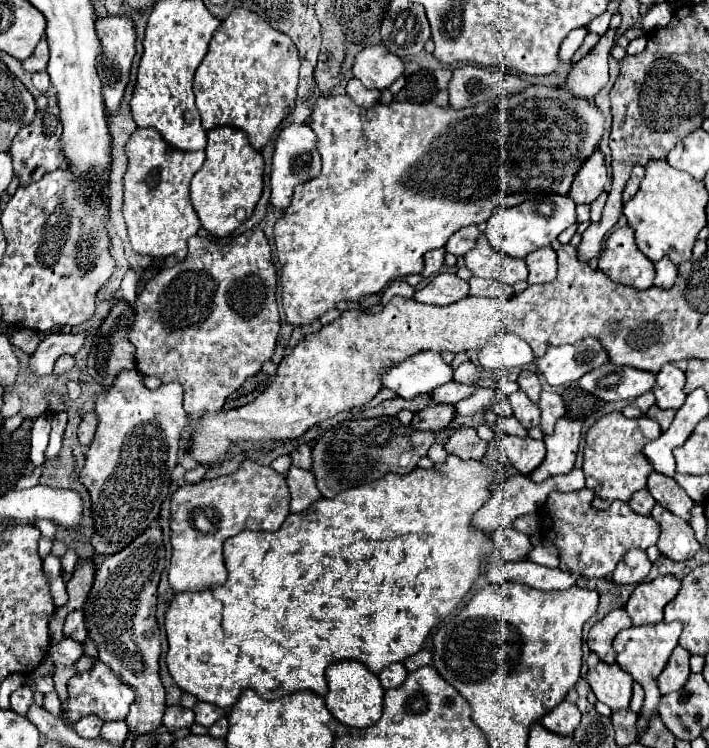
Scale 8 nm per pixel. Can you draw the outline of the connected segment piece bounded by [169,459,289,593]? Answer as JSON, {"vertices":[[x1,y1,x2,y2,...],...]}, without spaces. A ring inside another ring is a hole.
{"vertices":[[251,459,225,477,203,479,199,483,187,483,179,487,171,497,171,563,169,583,175,593,201,591,215,583,225,583,227,569,223,563,225,539,241,533,243,529,273,532,289,515,289,489,283,475,277,475,271,467,263,467],[201,513,211,521,209,533,195,527,195,515]]}

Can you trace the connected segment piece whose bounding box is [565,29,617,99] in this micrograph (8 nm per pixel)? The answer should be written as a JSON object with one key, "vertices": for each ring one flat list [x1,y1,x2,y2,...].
{"vertices":[[607,29,605,35,601,35,599,43,579,61,571,67,567,75,567,87,575,97,593,99,597,91,609,81,607,77,607,59,609,51,615,43,615,29]]}

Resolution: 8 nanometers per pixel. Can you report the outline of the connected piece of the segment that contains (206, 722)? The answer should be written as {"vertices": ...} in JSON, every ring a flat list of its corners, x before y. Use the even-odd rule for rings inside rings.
{"vertices":[[203,701,195,703,193,713,195,713,195,723,197,725,203,725,203,727,211,727,217,719,225,717,225,711,223,709,219,709,213,703,203,703]]}

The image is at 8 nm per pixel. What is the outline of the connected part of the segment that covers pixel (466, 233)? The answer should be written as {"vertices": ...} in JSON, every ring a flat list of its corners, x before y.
{"vertices":[[475,225,465,227,465,229,461,229,449,237,449,241,445,243,445,251,455,255,455,257,463,257,469,249,475,247,479,235,481,235,479,227,475,227]]}

